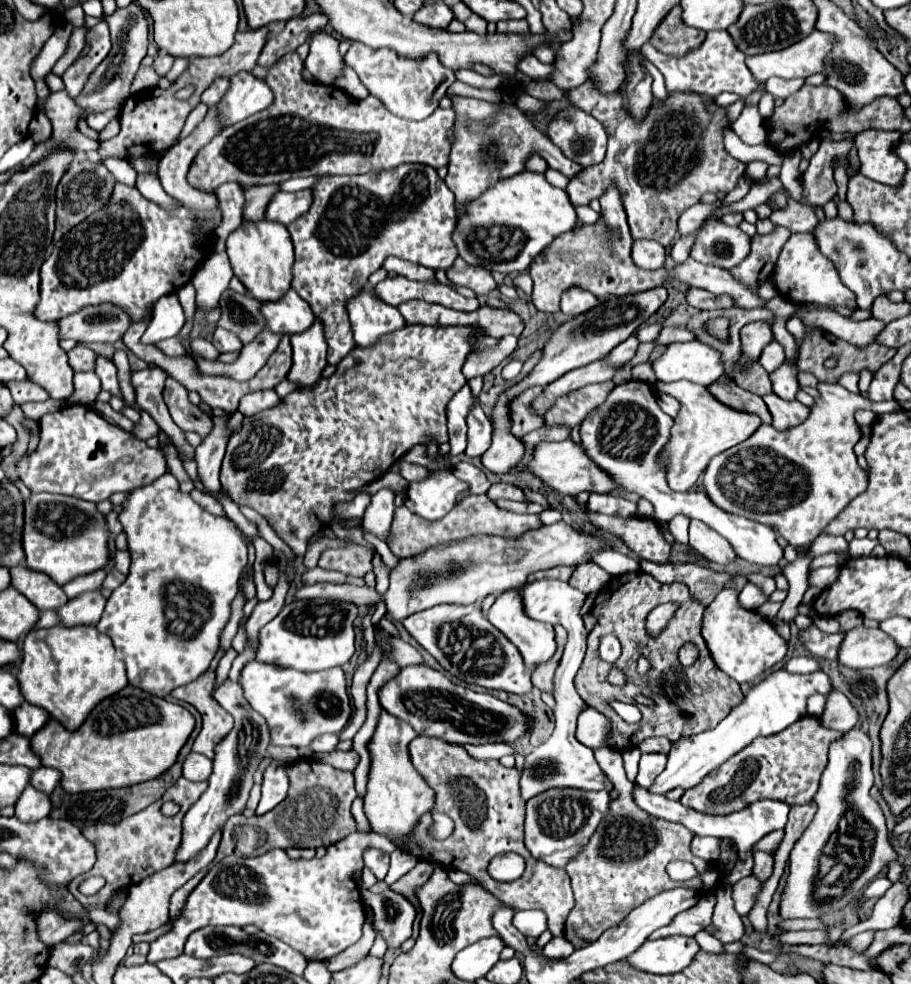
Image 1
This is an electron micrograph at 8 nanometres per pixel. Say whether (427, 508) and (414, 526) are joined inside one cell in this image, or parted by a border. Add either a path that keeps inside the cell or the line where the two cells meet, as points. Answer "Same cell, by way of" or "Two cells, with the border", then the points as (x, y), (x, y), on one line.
Two cells, with the border (404, 506), (416, 516), (429, 521), (436, 521), (442, 519), (444, 514), (447, 514), (456, 505)

